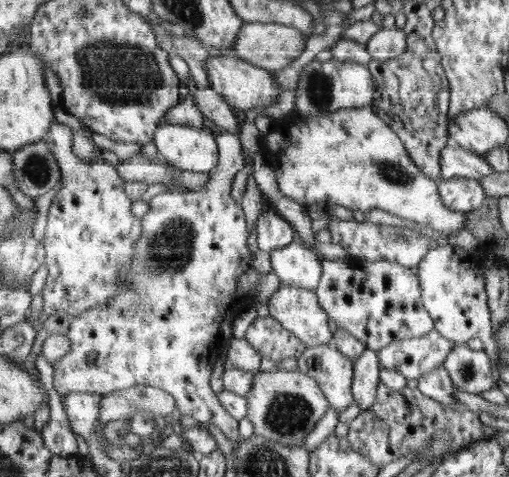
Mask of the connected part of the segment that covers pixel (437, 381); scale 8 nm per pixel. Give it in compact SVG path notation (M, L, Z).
M442 365L428 373L418 381L418 388L427 396L432 397L435 401L440 401L445 408L455 405L455 393L458 387L452 380L449 370Z

